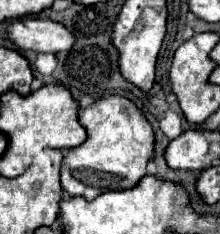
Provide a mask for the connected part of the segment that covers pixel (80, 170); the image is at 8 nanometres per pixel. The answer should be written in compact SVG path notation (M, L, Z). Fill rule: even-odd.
M124 96L98 98L88 108L80 110L80 124L88 132L88 140L70 150L62 164L62 188L70 196L84 196L94 200L100 190L128 190L134 188L146 174L146 166L154 160L154 130L144 112Z

